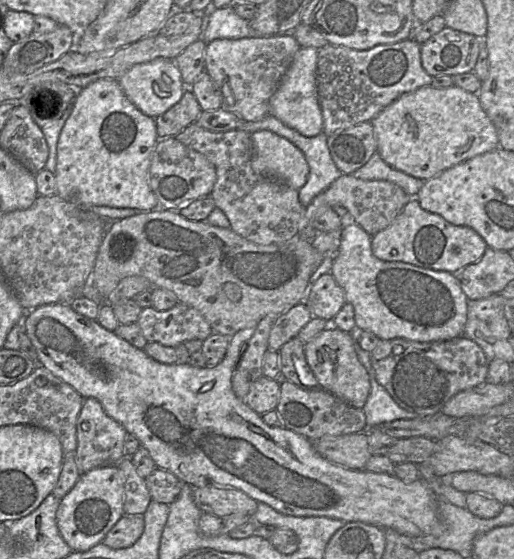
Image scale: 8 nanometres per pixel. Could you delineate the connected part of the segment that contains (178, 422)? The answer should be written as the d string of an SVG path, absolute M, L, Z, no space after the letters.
M51 303L41 305L33 310L26 312L23 319L23 331L30 338L38 358L38 365L48 369L53 375L72 386L84 399L95 398L103 406L105 412L123 426L130 434L133 434L140 444L149 452L151 458L158 468L167 470L174 474L181 482L187 483L194 488L204 487L207 485L217 485L221 488L238 489L257 502L263 502L273 509L283 514L292 516L324 516L329 518L341 519L346 522L360 521L377 525L381 528L392 528L400 534L408 536L425 536L429 534L440 535L442 526L438 517L437 496L424 479L419 479L411 483L406 483L396 477L386 473L375 473L367 470L352 470L337 465L323 456L314 448L313 442L285 427L269 426L266 424L261 415L252 410L245 400L236 396L232 389L232 377L238 365L238 362L245 351L248 342L255 332L256 327L248 327L239 330L230 337L223 360L214 367L194 367L190 364L165 364L158 362L148 356L143 349L137 348L125 339L118 337L114 331L107 330L101 326L97 320L90 319L80 313L77 313L67 303Z

